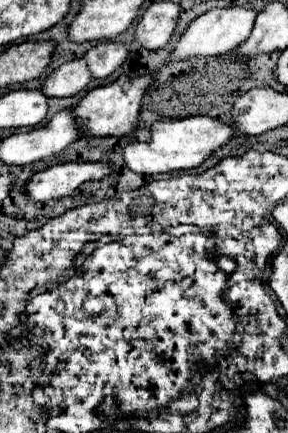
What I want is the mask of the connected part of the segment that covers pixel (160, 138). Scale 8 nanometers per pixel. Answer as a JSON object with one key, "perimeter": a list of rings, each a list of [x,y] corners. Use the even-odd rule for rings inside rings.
{"perimeter":[[[186,117],[174,121],[156,121],[152,125],[152,137],[146,143],[130,143],[124,149],[126,165],[142,175],[158,175],[180,169],[200,167],[208,157],[212,157],[222,145],[234,137],[234,129],[212,117]]]}

